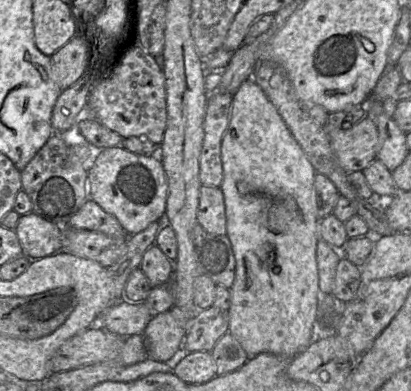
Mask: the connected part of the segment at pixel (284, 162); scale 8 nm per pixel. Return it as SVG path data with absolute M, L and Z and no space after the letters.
M253 80L244 81L232 95L229 124L221 141L226 235L234 253L235 279L230 288L231 304L227 311L229 333L249 357L271 353L293 358L316 337L320 301L317 268L319 222L314 178L316 171L293 137L276 107Z

